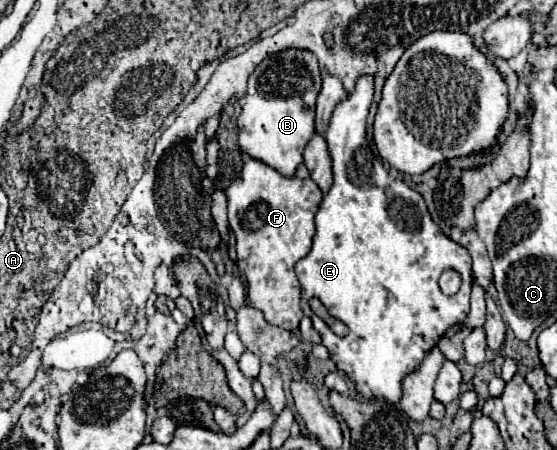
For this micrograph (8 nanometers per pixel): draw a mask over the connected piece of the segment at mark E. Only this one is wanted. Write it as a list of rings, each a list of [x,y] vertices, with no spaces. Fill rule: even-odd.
[[[370,77],[358,79],[354,93],[334,109],[330,119],[324,137],[332,157],[334,183],[316,213],[316,235],[312,251],[296,263],[296,275],[302,287],[302,311],[312,319],[312,325],[320,333],[322,345],[328,349],[330,359],[336,363],[338,371],[344,371],[354,381],[356,391],[366,401],[372,397],[382,397],[388,403],[398,403],[402,397],[404,377],[420,367],[424,355],[444,337],[448,327],[456,325],[468,315],[474,277],[468,249],[442,235],[418,191],[410,187],[394,187],[396,179],[368,147],[364,133],[368,107],[372,103],[372,83],[374,79]],[[446,269],[456,269],[462,273],[462,287],[452,297],[444,295],[438,287],[440,273]],[[310,297],[318,297],[334,319],[348,325],[350,331],[346,337],[334,335],[332,329],[328,329],[328,325],[312,313],[308,307]]]

